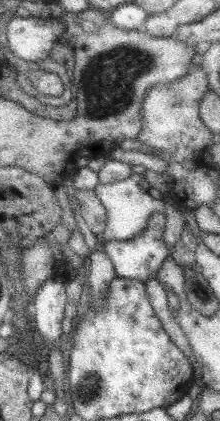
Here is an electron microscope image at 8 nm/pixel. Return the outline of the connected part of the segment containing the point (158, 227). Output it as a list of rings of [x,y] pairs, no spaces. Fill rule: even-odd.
[[[154,211],[150,213],[146,226],[138,235],[128,240],[101,241],[99,249],[103,250],[111,260],[116,277],[144,283],[146,280],[155,278],[160,264],[170,253],[170,249],[162,241],[162,232],[164,232],[164,213]]]

